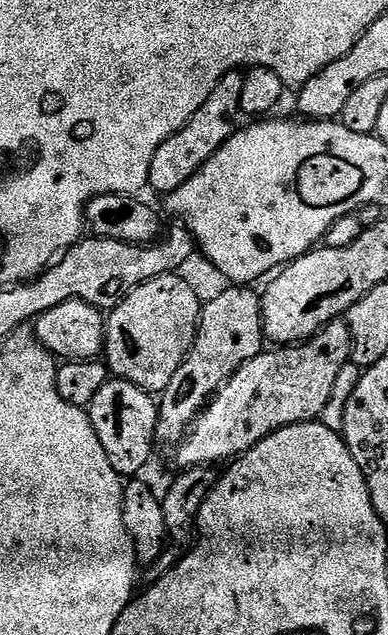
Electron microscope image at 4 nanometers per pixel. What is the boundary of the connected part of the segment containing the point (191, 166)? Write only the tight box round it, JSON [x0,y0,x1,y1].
[149,98,236,194]

